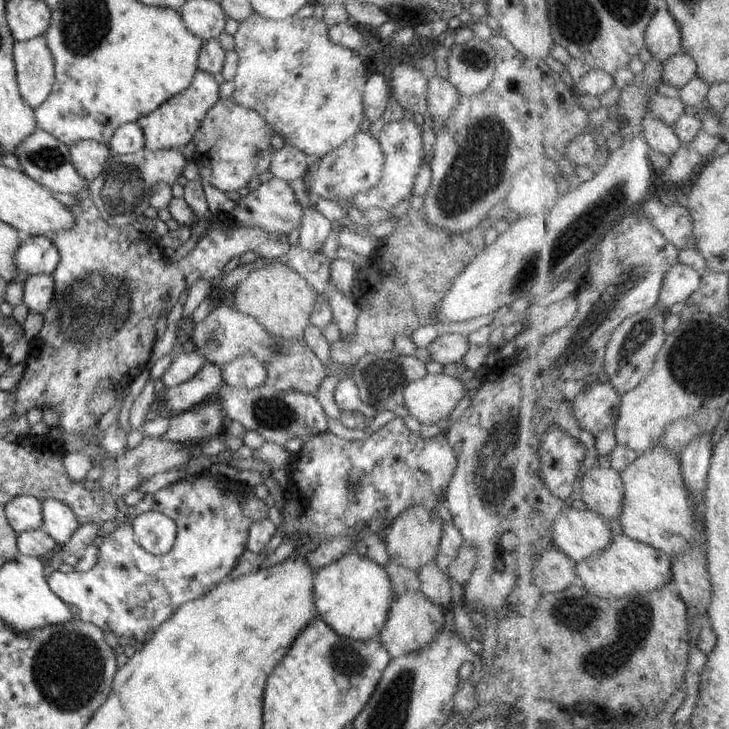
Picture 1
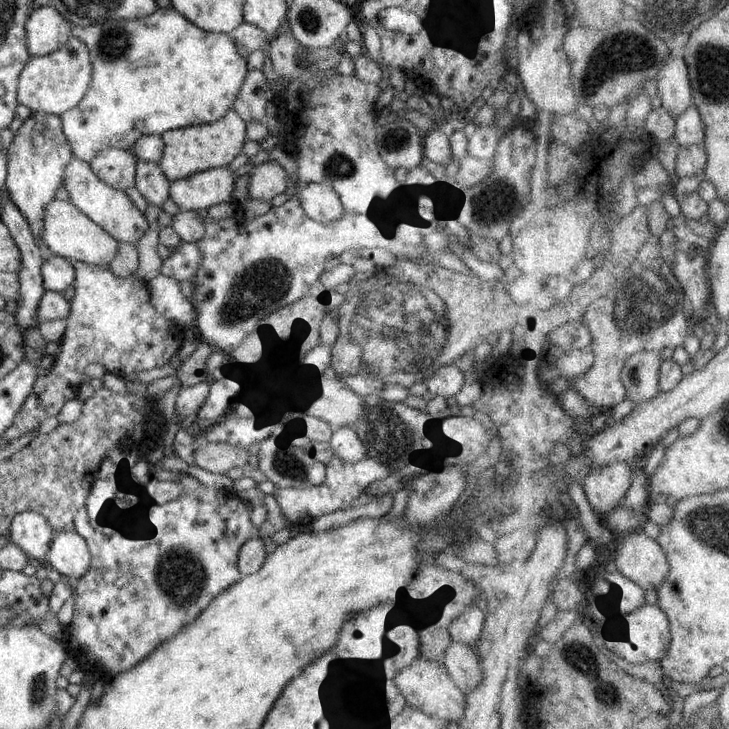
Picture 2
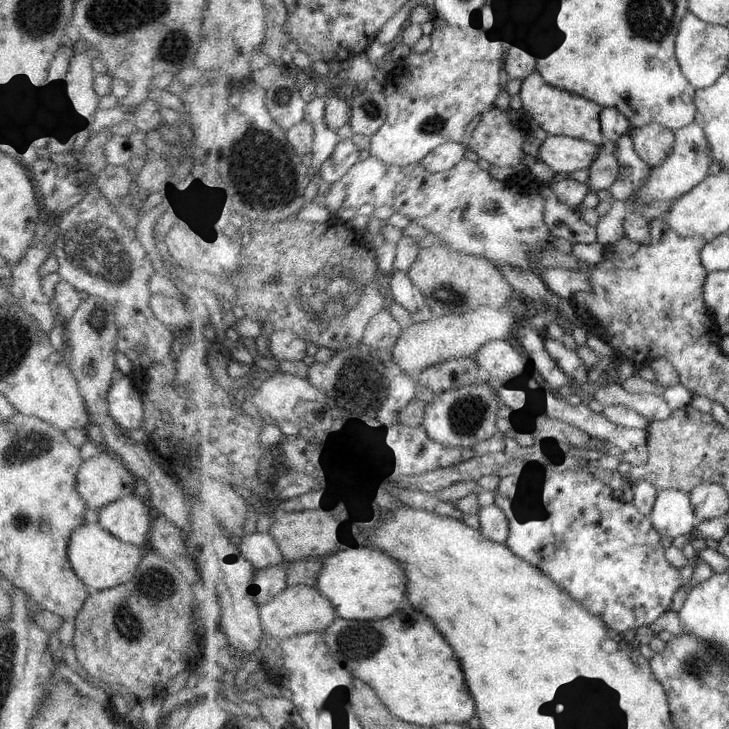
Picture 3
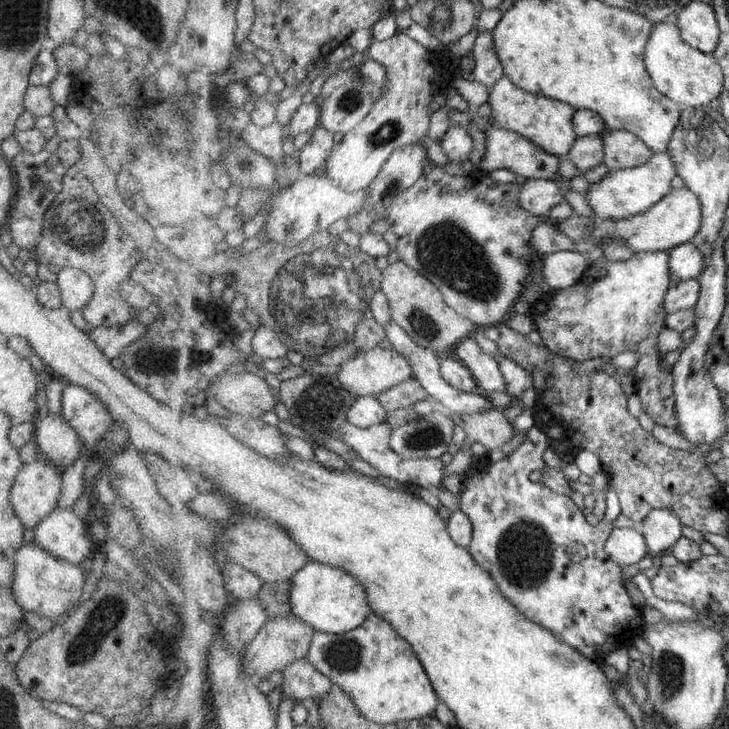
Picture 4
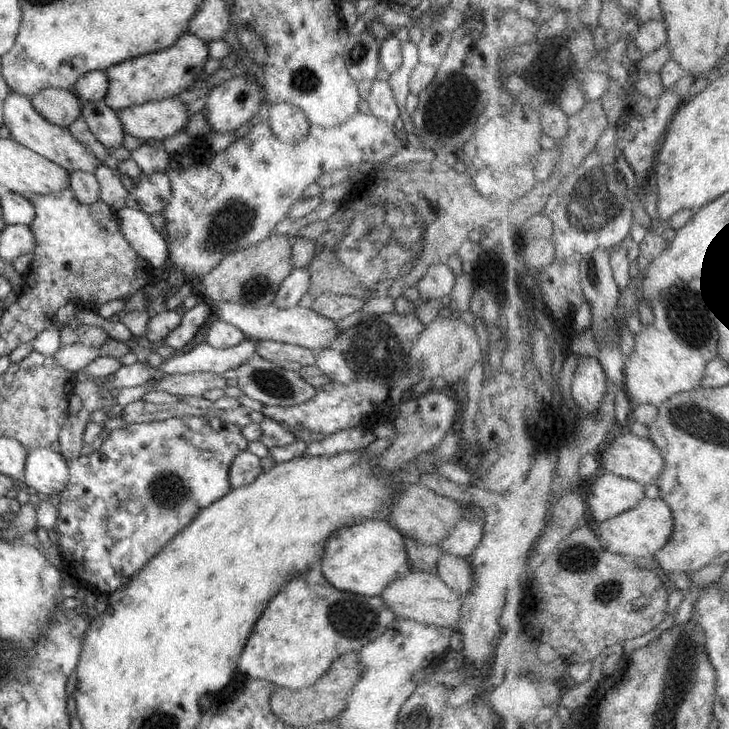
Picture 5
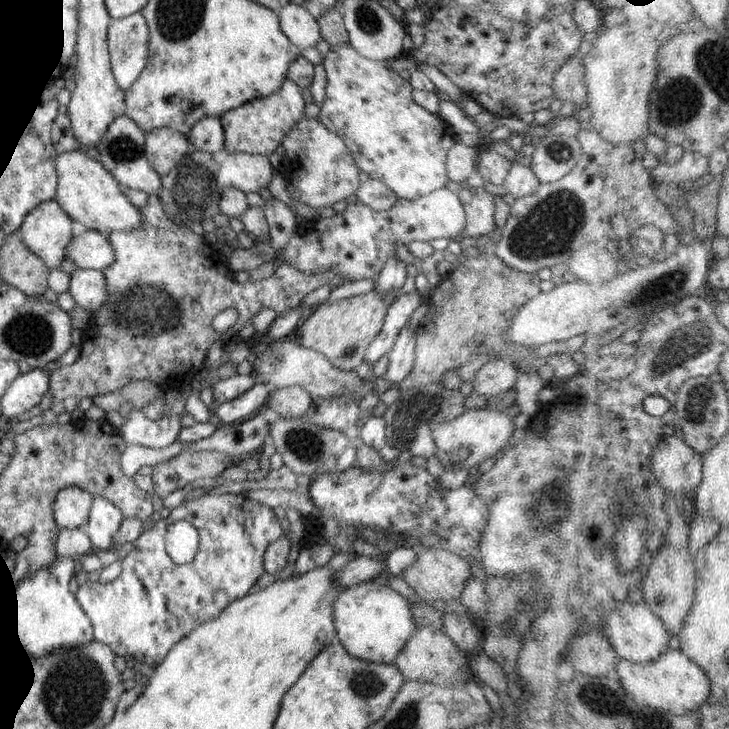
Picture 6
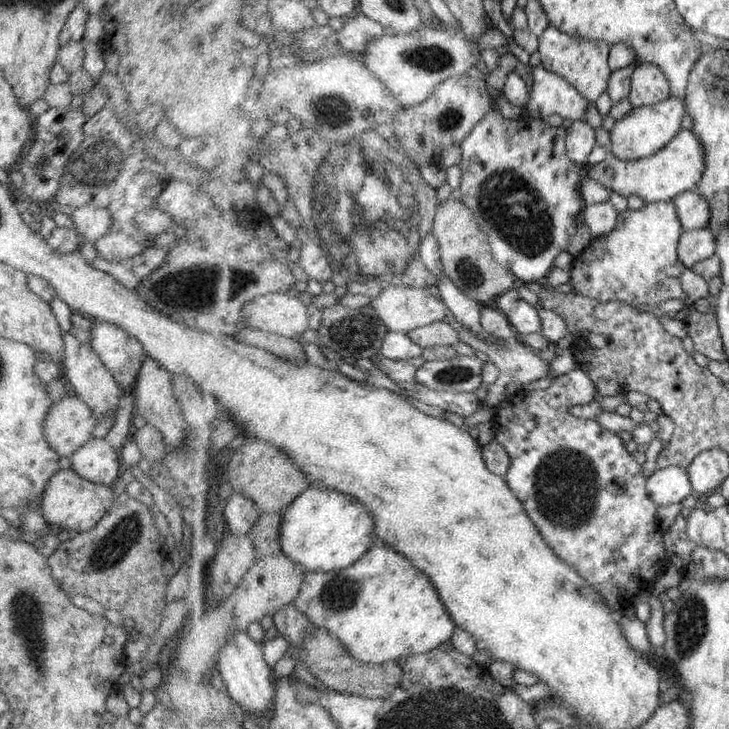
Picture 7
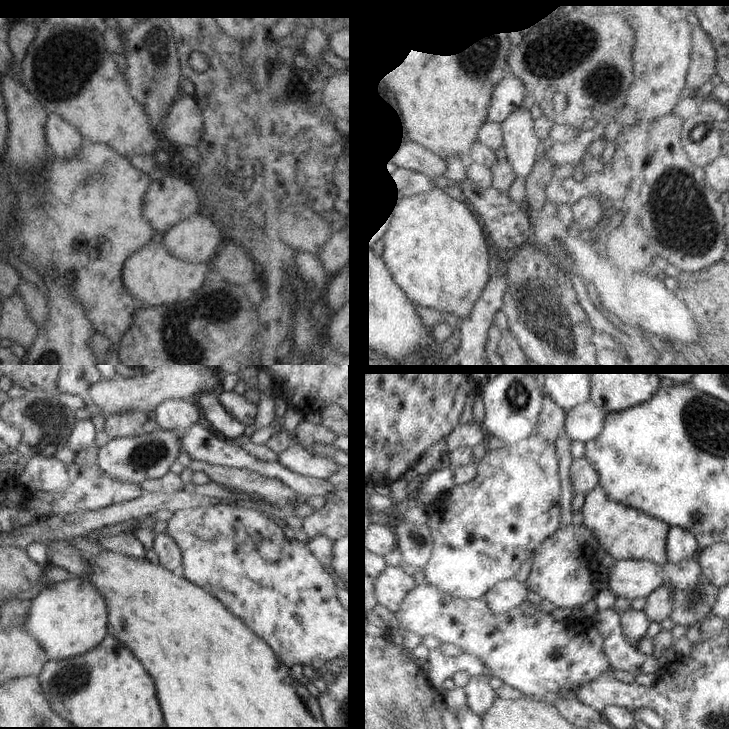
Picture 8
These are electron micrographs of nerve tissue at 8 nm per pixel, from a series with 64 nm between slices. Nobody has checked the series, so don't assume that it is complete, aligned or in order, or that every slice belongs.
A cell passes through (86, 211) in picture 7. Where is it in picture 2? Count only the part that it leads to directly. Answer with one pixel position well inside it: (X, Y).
(641, 375)

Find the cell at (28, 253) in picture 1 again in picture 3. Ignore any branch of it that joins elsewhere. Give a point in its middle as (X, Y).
(721, 255)

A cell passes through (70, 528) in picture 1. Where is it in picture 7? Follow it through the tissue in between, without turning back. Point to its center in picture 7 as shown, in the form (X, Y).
(669, 487)

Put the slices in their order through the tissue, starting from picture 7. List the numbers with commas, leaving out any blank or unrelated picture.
7, 4, 2, 5, 3, 8, 6, 1

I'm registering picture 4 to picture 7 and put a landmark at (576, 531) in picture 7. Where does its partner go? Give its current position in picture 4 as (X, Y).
(540, 598)

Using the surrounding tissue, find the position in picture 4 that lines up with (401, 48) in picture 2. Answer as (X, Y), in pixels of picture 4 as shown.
(354, 9)

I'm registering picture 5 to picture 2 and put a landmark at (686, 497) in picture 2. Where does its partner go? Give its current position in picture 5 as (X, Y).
(671, 395)

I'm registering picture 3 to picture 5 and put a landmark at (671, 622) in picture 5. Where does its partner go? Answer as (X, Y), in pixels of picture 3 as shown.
(65, 667)

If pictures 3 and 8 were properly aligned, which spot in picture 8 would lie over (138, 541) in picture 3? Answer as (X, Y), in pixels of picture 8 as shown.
(197, 263)

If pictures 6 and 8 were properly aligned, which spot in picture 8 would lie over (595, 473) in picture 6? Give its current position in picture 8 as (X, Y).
(256, 133)

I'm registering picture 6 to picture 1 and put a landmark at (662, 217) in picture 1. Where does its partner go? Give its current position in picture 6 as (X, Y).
(713, 306)

